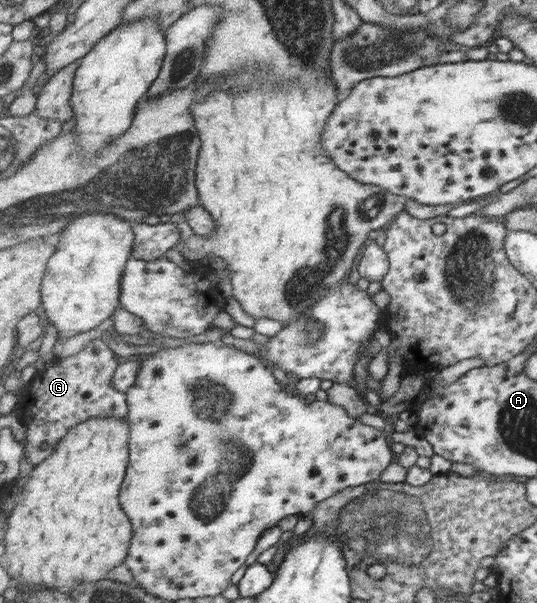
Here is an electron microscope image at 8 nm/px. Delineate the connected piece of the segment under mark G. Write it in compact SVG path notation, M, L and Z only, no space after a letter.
M96 338L76 351L75 355L56 358L55 362L54 366L37 371L29 384L19 392L17 407L20 407L20 419L24 407L33 415L33 420L28 421L28 443L25 447L27 461L33 467L39 466L48 460L52 453L56 453L60 441L67 436L71 427L90 418L116 416L122 419L129 414L127 393L113 384L113 377L122 359L110 349L108 343Z

